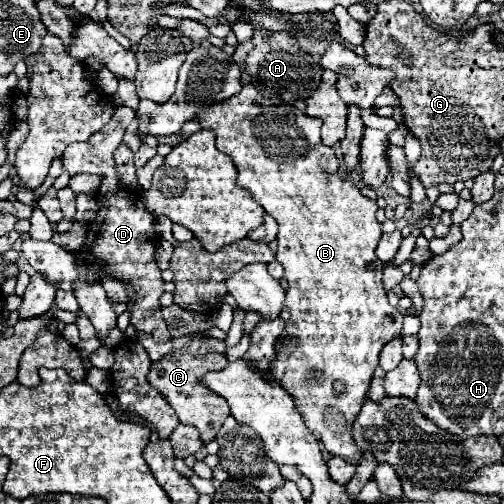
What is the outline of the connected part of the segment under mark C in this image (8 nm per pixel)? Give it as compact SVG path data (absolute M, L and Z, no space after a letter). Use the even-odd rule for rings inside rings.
M194 340L190 346L170 352L168 356L164 356L160 362L154 362L148 374L148 382L162 392L162 396L170 402L170 406L176 410L178 418L182 424L192 424L200 430L200 436L204 442L210 442L212 438L216 438L218 430L222 428L224 420L228 418L228 404L226 400L222 400L220 396L216 396L212 390L208 390L206 386L200 384L200 378L210 372L210 370L220 370L226 368L228 360L222 354L216 354L212 350L208 350L204 344L200 344L198 340Z

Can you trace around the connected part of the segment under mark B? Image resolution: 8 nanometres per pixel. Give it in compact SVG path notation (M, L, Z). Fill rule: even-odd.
M246 84L240 94L208 106L196 118L202 128L216 134L216 148L234 160L238 184L278 222L276 260L284 266L290 288L280 312L286 328L276 342L272 376L276 376L288 394L300 402L306 426L320 438L324 448L332 456L336 454L358 466L362 452L352 440L352 424L368 396L370 380L378 366L378 354L388 340L400 336L404 320L404 314L388 302L382 284L384 264L380 264L380 258L376 256L376 244L382 236L374 216L378 204L376 200L362 196L350 178L338 174L340 162L334 150L320 140L320 120L306 116L292 104L276 104L262 98L252 84ZM336 382L344 386L340 394L334 388Z

